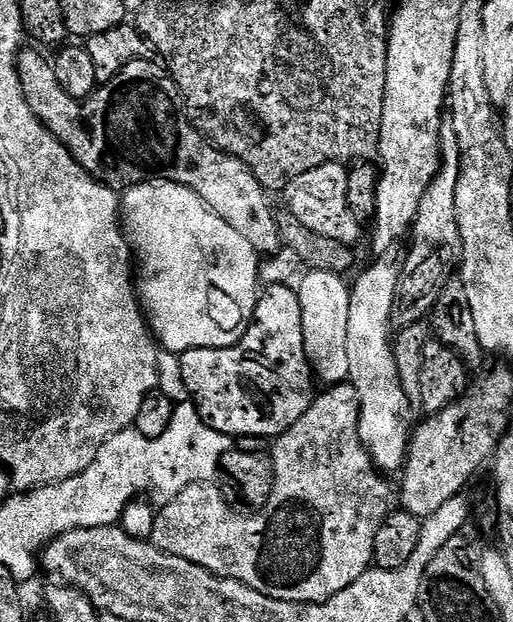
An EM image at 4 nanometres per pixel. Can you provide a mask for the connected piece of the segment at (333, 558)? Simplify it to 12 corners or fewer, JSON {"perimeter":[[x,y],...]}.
{"perimeter":[[350,383],[274,441],[254,514],[185,486],[149,542],[274,600],[372,567],[391,488]]}

